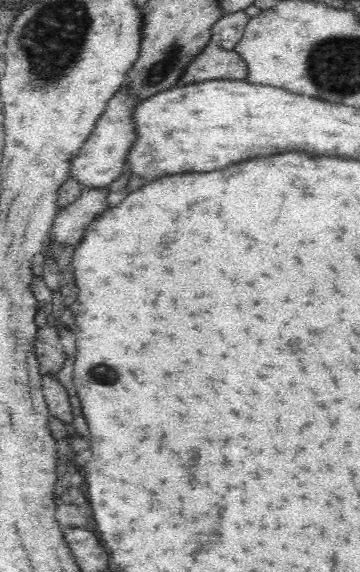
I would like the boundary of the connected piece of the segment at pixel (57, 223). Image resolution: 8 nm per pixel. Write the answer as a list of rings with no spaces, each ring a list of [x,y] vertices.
[[[84,189],[69,206],[59,210],[55,217],[50,242],[67,247],[77,245],[82,234],[106,208],[105,197],[109,191]]]

